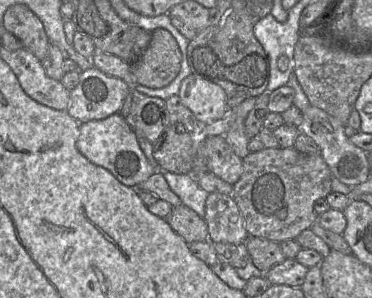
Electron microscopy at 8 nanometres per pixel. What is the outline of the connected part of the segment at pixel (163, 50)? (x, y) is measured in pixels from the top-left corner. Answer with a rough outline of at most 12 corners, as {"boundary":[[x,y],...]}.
{"boundary":[[167,29],[152,31],[129,65],[135,84],[169,85],[180,71],[180,48]]}

